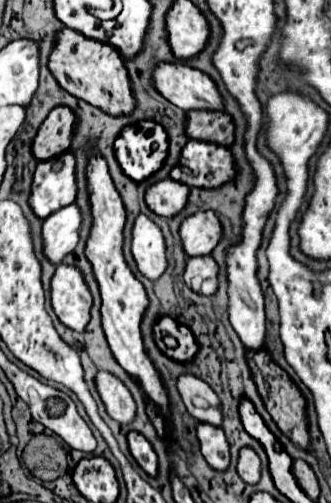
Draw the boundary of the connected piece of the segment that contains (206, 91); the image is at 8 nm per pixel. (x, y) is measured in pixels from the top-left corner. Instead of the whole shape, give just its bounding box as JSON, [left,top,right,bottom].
[152,62,222,110]

